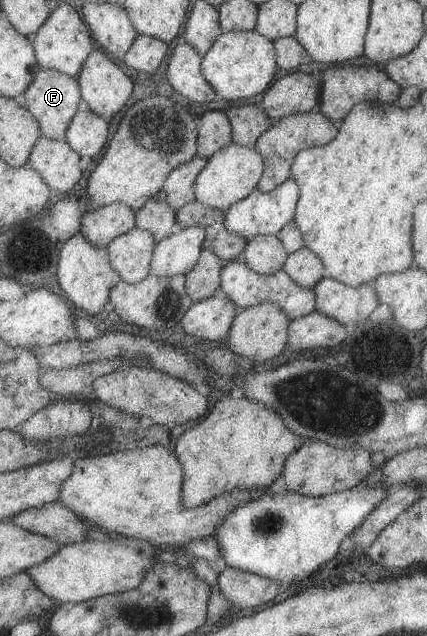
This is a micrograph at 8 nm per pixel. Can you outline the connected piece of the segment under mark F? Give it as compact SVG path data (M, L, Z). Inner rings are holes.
M41 68L36 79L22 98L27 108L39 119L42 135L50 139L67 141L67 131L76 117L83 92L78 78L58 70Z

